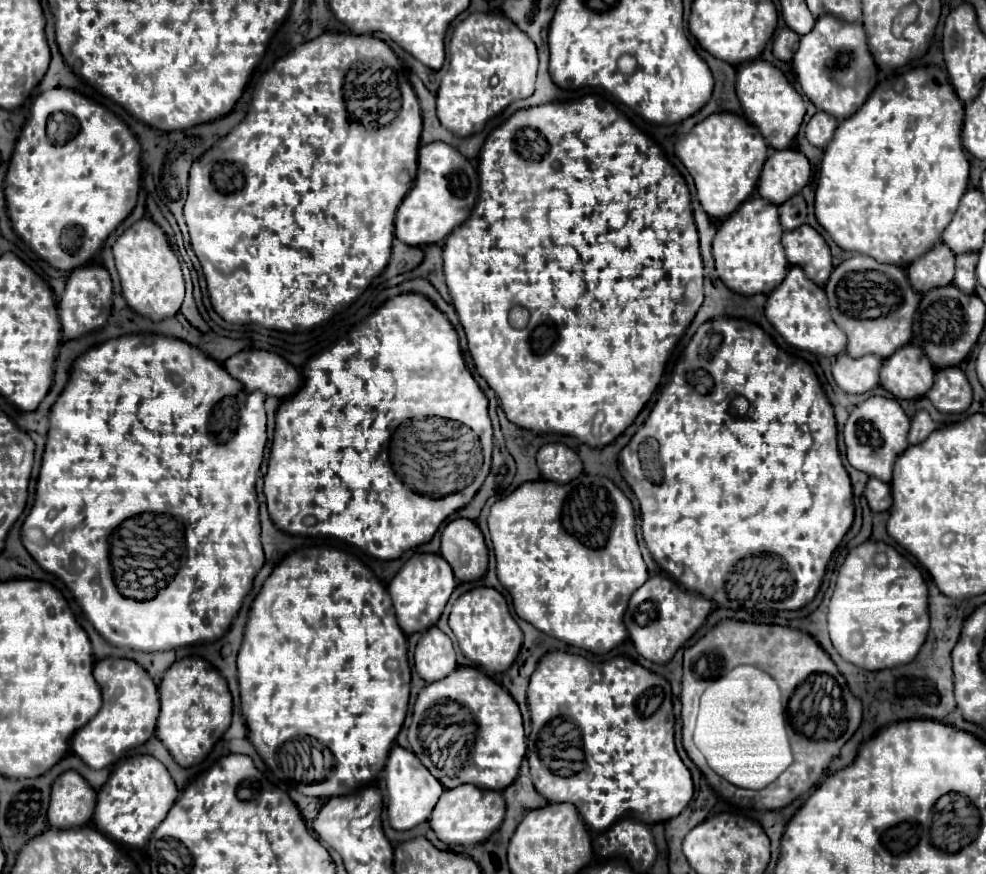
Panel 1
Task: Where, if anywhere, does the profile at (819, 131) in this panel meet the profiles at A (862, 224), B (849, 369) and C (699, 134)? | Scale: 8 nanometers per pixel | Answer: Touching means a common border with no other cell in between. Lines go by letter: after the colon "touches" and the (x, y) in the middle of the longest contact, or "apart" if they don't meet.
A: touches (832, 135)
B: apart
C: apart

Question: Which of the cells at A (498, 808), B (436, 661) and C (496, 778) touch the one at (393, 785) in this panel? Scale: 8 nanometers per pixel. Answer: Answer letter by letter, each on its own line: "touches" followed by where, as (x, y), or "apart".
A: touches (435, 804)
B: apart
C: touches (426, 767)

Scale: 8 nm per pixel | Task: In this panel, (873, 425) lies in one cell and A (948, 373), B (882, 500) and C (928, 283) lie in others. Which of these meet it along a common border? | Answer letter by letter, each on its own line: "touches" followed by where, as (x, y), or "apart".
A: apart
B: touches (880, 479)
C: apart

